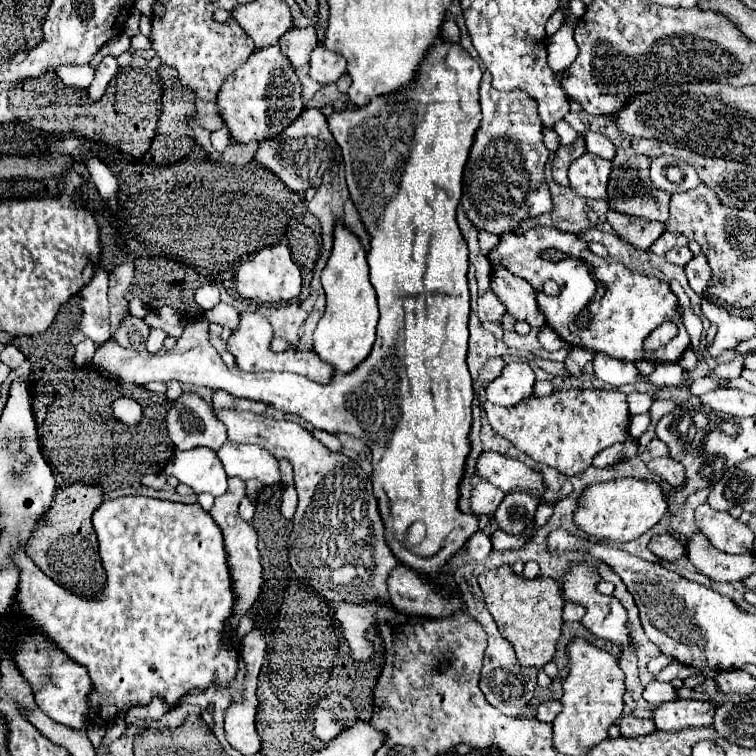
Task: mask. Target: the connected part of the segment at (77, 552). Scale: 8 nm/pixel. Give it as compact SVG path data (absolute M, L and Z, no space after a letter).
M71 484L55 492L51 508L39 518L31 538L25 546L27 556L53 578L57 584L103 584L105 570L97 554L97 536L91 524L95 508L103 502L103 490L99 486Z

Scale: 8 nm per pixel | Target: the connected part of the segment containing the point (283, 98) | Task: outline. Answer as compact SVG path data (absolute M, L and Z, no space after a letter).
M271 46L271 48L263 48L263 50L255 50L245 64L241 64L225 82L223 88L219 90L217 96L217 104L219 104L219 112L223 116L223 124L227 126L229 134L231 134L231 142L239 142L239 144L249 144L251 140L255 142L263 142L263 140L273 140L275 136L279 136L301 112L303 112L303 86L295 74L293 64L283 56L279 46Z

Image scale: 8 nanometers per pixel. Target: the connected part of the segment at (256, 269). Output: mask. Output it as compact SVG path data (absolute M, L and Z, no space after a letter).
M275 244L275 248L261 248L251 260L245 260L237 272L237 294L255 302L287 302L301 292L301 268L293 260L287 244Z

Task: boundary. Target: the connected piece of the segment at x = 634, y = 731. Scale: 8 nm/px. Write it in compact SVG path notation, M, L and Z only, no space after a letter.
M633 714L621 718L619 727L621 735L628 738L647 735L656 730L652 720L635 718Z

